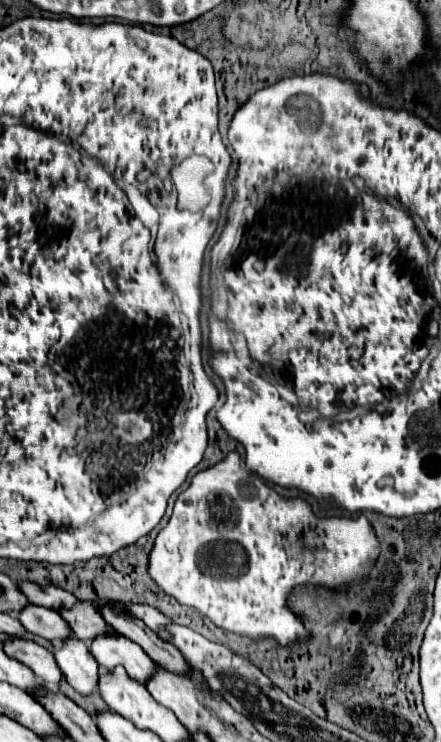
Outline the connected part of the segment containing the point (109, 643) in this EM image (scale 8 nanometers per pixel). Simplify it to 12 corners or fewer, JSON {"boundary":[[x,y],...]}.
{"boundary":[[119,633],[95,637],[91,653],[101,669],[123,665],[145,683],[151,657]]}

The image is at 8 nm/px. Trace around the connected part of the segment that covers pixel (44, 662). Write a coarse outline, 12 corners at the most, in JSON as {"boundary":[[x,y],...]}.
{"boundary":[[9,637],[3,651],[27,665],[47,687],[61,671],[49,649],[33,639]]}

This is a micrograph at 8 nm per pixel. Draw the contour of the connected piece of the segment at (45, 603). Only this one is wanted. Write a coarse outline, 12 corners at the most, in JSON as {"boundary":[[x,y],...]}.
{"boundary":[[17,581],[27,599],[41,607],[71,607],[77,601],[55,585]]}

